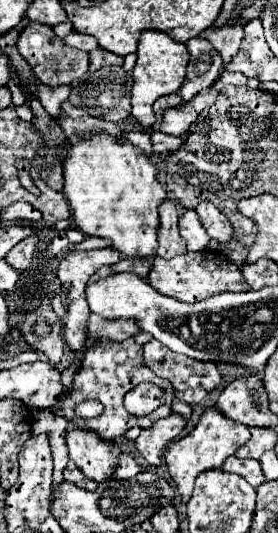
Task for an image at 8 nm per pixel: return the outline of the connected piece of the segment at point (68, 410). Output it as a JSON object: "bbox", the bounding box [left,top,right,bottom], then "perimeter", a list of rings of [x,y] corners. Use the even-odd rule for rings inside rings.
{"bbox":[62,338,174,440],"perimeter":[[[102,338],[102,340],[96,340],[96,342],[88,348],[88,352],[86,352],[86,356],[84,356],[84,360],[82,360],[82,370],[74,376],[74,390],[72,390],[70,396],[66,396],[66,398],[62,400],[62,414],[64,414],[64,418],[76,422],[78,426],[88,426],[88,428],[92,428],[92,430],[98,432],[104,440],[114,440],[114,438],[118,438],[118,436],[124,436],[124,432],[126,432],[128,428],[132,428],[132,426],[142,426],[142,428],[145,426],[145,428],[149,428],[158,418],[170,416],[170,412],[172,412],[172,410],[170,410],[172,400],[174,400],[174,388],[172,388],[172,384],[170,384],[168,380],[164,380],[164,378],[158,378],[150,368],[144,366],[142,346],[138,346],[138,344],[134,342],[134,338],[128,338],[128,340],[124,340],[124,342],[112,342],[112,340]],[[146,380],[164,386],[164,390],[166,390],[166,402],[164,402],[158,410],[150,412],[150,416],[136,418],[136,416],[132,416],[132,414],[124,408],[124,394],[126,394],[128,390],[132,390],[134,386],[138,386],[140,382],[146,382]],[[82,400],[102,400],[102,404],[104,404],[102,414],[96,416],[96,418],[92,418],[92,420],[86,420],[86,424],[84,424],[84,420],[80,420],[80,418],[74,414],[74,406],[76,406],[78,402],[82,402]]]}

